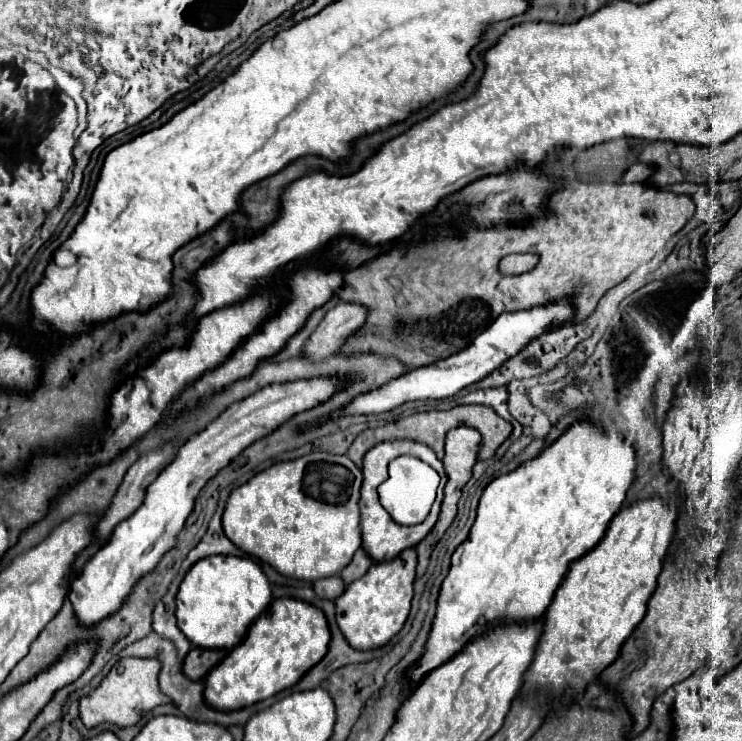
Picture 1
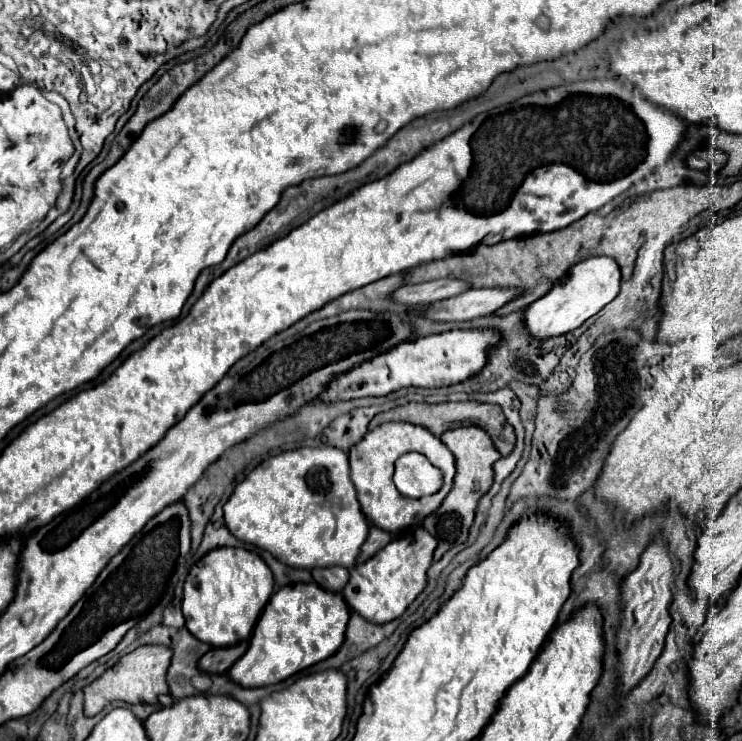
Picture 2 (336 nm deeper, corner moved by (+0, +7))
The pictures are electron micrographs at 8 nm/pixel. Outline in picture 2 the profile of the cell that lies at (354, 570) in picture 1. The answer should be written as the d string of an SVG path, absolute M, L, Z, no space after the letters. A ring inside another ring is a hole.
M371 527L369 537L365 539L365 543L363 543L363 547L361 547L361 553L359 553L359 557L357 557L357 563L371 559L371 555L375 555L379 549L383 549L389 541L391 541L391 533L381 531L381 529L377 529L377 527Z

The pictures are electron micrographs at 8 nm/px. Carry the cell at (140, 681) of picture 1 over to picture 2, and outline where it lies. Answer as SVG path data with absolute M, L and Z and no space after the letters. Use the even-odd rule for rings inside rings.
M141 645L135 651L123 655L111 669L107 669L99 679L95 679L91 685L87 685L85 691L85 715L93 717L97 713L101 713L101 709L105 705L109 705L111 701L125 701L131 705L137 703L157 703L157 697L167 691L167 683L165 683L165 673L171 661L171 649L163 647L163 645Z

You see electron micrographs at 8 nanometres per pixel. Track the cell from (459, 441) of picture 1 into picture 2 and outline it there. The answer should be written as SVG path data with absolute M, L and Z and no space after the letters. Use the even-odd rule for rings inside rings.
M475 425L449 429L441 435L441 441L455 455L457 473L455 473L455 479L453 479L453 489L445 497L441 507L435 513L431 513L427 519L423 519L423 523L421 523L431 535L435 535L435 539L439 539L433 561L439 561L443 557L443 553L449 551L455 543L463 543L467 539L469 527L473 523L477 501L483 493L489 491L489 487L493 483L493 463L501 457L499 451L493 447L493 441L489 439L489 435L481 427L475 427Z

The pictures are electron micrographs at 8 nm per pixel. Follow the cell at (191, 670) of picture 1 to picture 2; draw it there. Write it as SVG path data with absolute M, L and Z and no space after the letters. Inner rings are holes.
M241 641L233 647L209 649L203 659L199 659L199 669L203 673L227 673L227 669L247 651L247 643Z

